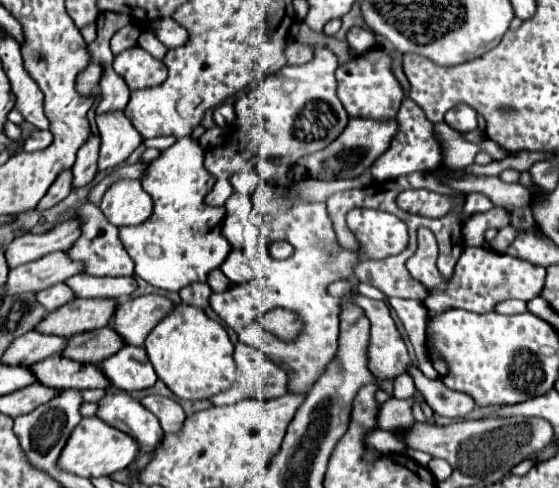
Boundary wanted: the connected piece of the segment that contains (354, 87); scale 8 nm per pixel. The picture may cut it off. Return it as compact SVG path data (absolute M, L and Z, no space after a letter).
M372 49L366 55L340 65L336 69L336 81L338 81L338 97L350 117L380 119L380 121L392 121L396 117L404 91L390 71L390 57L386 51Z

